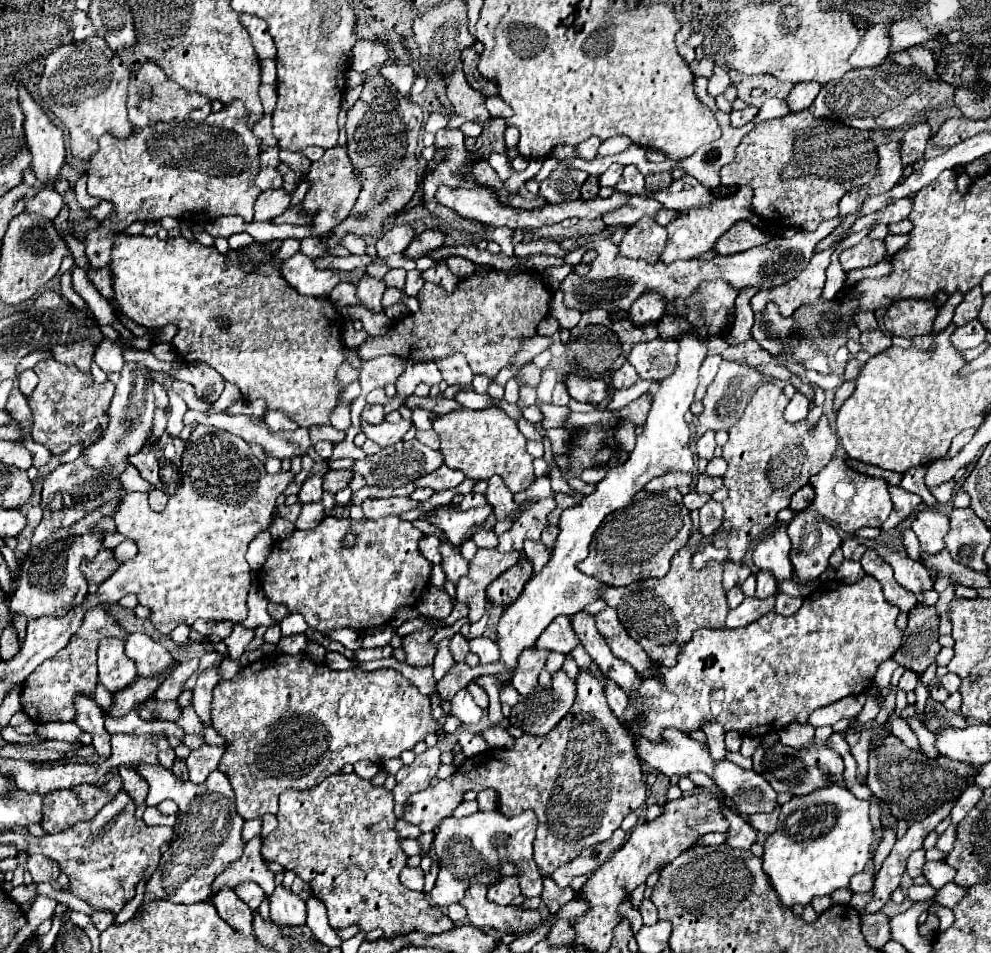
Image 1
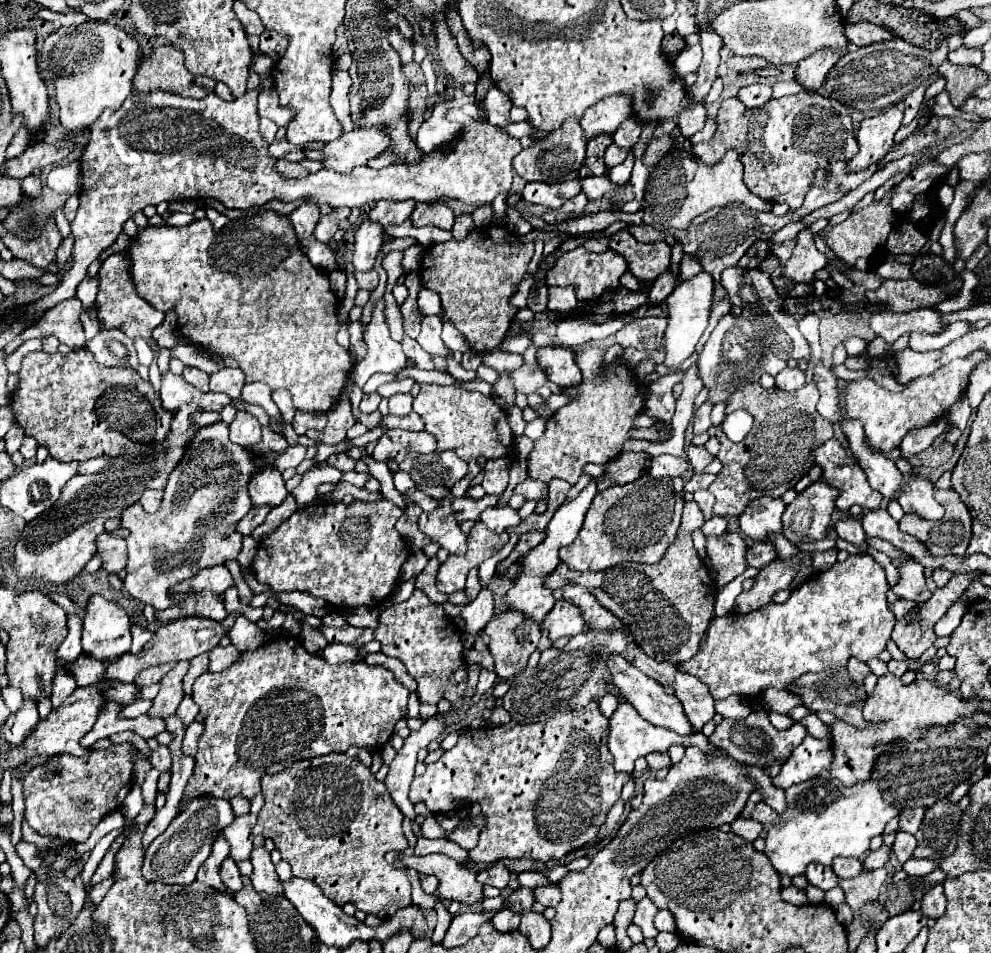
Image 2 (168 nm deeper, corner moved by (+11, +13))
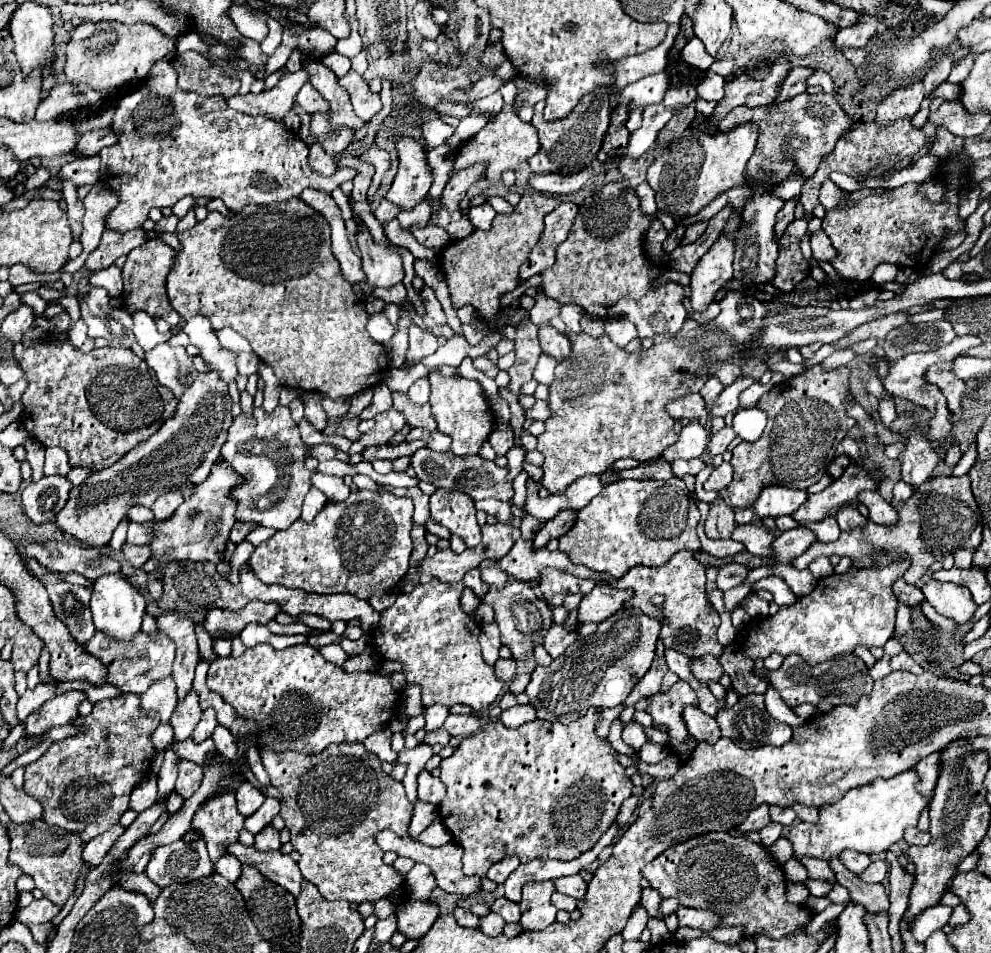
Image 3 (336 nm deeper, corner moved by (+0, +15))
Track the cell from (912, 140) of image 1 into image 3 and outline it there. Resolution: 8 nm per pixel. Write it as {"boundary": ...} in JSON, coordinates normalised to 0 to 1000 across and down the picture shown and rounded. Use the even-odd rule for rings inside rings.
{"boundary":[[[955,55],[955,57],[951,57],[951,61],[947,63],[947,67],[940,69],[940,71],[934,76],[934,80],[932,80],[934,101],[938,101],[940,94],[942,94],[947,88],[951,88],[953,84],[957,84],[959,73],[961,73],[961,59]]]}

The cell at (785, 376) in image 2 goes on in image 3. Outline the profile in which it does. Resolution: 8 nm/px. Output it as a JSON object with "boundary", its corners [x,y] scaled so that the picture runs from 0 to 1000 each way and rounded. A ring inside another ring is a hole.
{"boundary":[[[854,365],[854,367],[844,367],[838,376],[834,376],[834,378],[829,380],[829,384],[831,384],[831,386],[848,386],[848,384],[858,382],[862,376],[864,376],[864,369],[858,367],[858,365]]]}

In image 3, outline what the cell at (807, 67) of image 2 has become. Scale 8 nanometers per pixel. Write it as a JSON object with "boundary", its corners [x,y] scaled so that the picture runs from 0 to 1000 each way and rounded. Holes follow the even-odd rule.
{"boundary":[[[870,15],[866,25],[858,27],[858,29],[848,29],[844,36],[844,42],[840,44],[840,48],[844,52],[848,52],[850,48],[860,48],[860,50],[874,50],[874,46],[878,44],[878,40],[884,36],[888,21],[886,17],[876,17]]]}

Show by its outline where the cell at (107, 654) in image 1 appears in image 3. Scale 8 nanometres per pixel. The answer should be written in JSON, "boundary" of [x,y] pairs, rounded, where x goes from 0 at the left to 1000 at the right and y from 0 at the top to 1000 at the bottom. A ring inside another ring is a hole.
{"boundary":[[[125,600],[105,602],[105,604],[97,607],[93,613],[91,640],[93,640],[95,655],[97,655],[97,659],[101,659],[103,663],[111,665],[117,672],[131,672],[141,661],[145,636],[147,636],[147,630],[145,630],[143,621],[127,609]]]}

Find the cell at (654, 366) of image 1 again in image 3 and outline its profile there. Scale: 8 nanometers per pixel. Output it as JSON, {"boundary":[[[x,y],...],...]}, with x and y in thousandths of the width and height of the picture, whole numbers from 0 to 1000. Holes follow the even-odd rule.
{"boundary":[[[616,191],[597,201],[583,216],[573,250],[561,260],[559,279],[547,285],[551,311],[565,319],[583,319],[607,335],[632,334],[644,344],[646,355],[658,355],[662,361],[682,353],[694,332],[688,319],[690,302],[682,296],[658,302],[670,281],[656,277],[648,264],[648,250],[656,233],[658,227],[648,222],[640,197]]]}

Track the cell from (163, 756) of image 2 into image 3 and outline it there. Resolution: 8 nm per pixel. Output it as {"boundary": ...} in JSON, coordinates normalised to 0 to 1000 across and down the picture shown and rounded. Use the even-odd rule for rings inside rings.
{"boundary":[[[184,797],[182,804],[180,804],[180,818],[178,818],[178,831],[188,839],[192,837],[200,825],[204,823],[204,816],[206,816],[206,808],[204,804],[196,802],[196,800],[190,800],[190,797]]]}

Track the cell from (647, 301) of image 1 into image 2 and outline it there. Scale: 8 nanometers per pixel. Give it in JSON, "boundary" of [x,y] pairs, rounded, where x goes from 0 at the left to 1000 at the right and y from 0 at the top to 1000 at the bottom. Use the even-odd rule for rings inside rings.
{"boundary":[[[625,241],[617,248],[615,260],[633,273],[635,285],[645,294],[645,304],[657,304],[665,288],[673,285],[677,273],[677,258],[673,254],[647,256],[633,241]]]}

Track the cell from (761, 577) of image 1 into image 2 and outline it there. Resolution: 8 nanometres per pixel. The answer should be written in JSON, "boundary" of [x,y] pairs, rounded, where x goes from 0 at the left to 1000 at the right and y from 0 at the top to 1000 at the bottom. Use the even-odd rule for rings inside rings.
{"boundary":[[[762,569],[754,577],[754,594],[760,594],[764,598],[770,598],[782,586],[784,586],[784,581],[782,581],[782,575],[778,569]]]}

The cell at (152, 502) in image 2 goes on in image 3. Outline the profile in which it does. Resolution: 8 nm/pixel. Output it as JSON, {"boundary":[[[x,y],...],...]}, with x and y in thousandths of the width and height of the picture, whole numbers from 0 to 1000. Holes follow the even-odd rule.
{"boundary":[[[176,514],[176,516],[170,516],[168,520],[163,520],[161,525],[157,525],[155,529],[153,529],[153,535],[155,535],[155,541],[157,541],[157,546],[170,546],[176,537],[178,537],[178,533],[184,529],[184,516],[182,514]]]}

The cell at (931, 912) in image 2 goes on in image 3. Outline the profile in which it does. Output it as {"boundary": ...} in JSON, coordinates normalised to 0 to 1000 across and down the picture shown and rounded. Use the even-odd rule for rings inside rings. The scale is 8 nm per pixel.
{"boundary":[[[972,949],[962,953],[961,960],[958,965],[958,971],[963,973],[966,971],[972,971],[976,969],[979,964],[979,960]]]}

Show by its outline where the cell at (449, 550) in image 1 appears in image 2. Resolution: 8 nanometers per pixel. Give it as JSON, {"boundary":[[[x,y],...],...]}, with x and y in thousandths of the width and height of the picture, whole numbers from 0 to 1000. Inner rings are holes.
{"boundary":[[[451,520],[449,529],[439,537],[435,539],[427,537],[423,544],[423,554],[427,560],[431,560],[453,581],[467,583],[471,579],[471,562],[463,556],[463,550],[459,548],[457,537],[453,533],[453,527],[455,527],[455,520]]]}

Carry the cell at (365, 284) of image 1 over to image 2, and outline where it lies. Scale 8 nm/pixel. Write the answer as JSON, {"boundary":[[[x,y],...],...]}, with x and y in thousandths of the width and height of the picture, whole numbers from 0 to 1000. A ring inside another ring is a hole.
{"boundary":[[[368,229],[360,243],[358,243],[358,262],[356,262],[356,281],[358,285],[372,285],[376,283],[378,271],[382,267],[382,260],[386,256],[384,252],[386,241],[380,237],[380,233],[374,233]]]}

